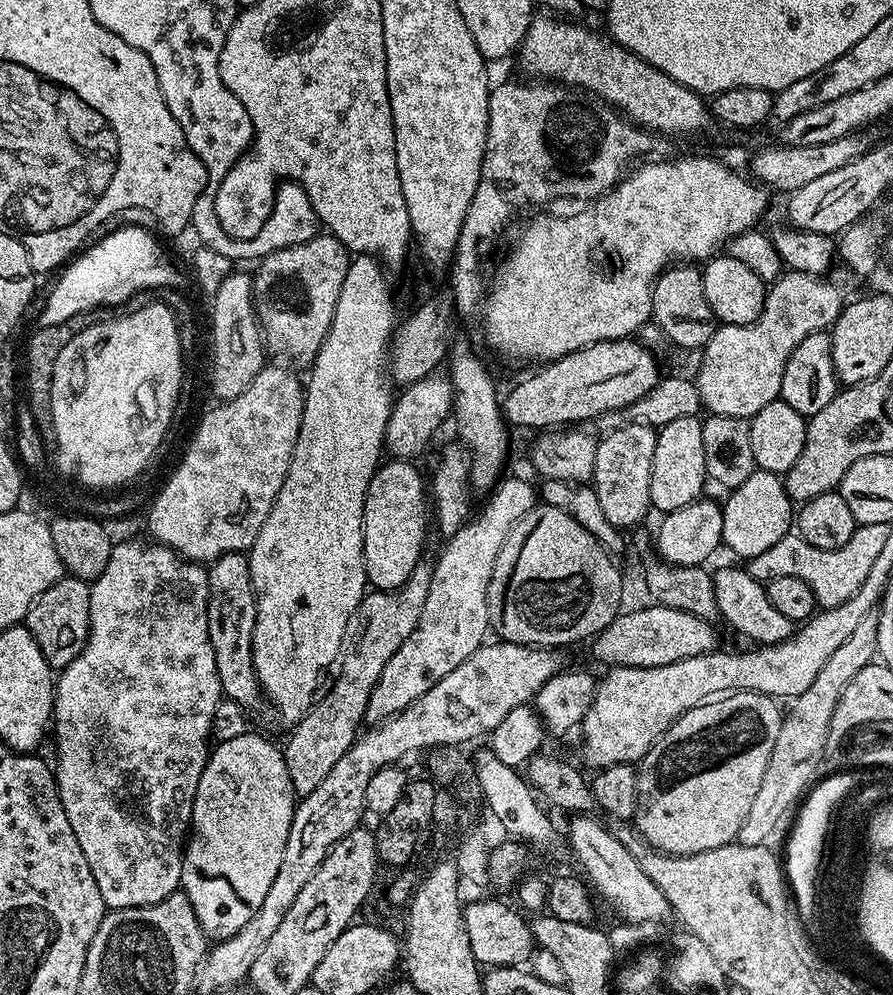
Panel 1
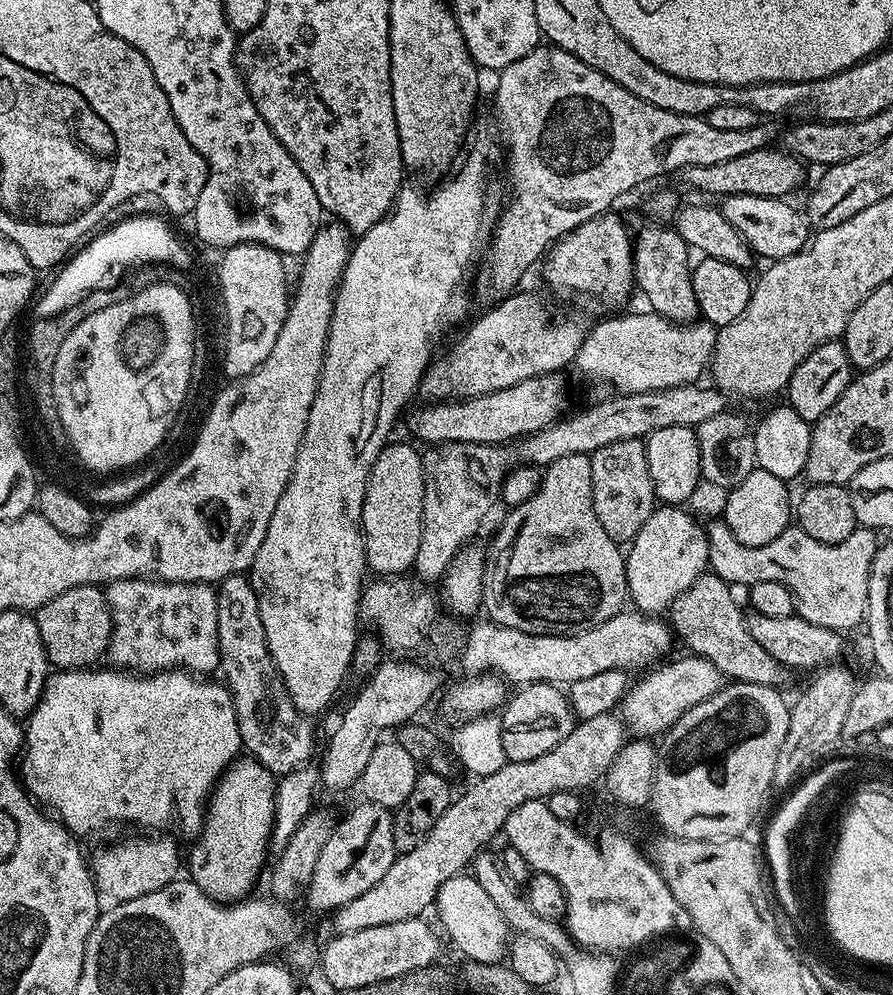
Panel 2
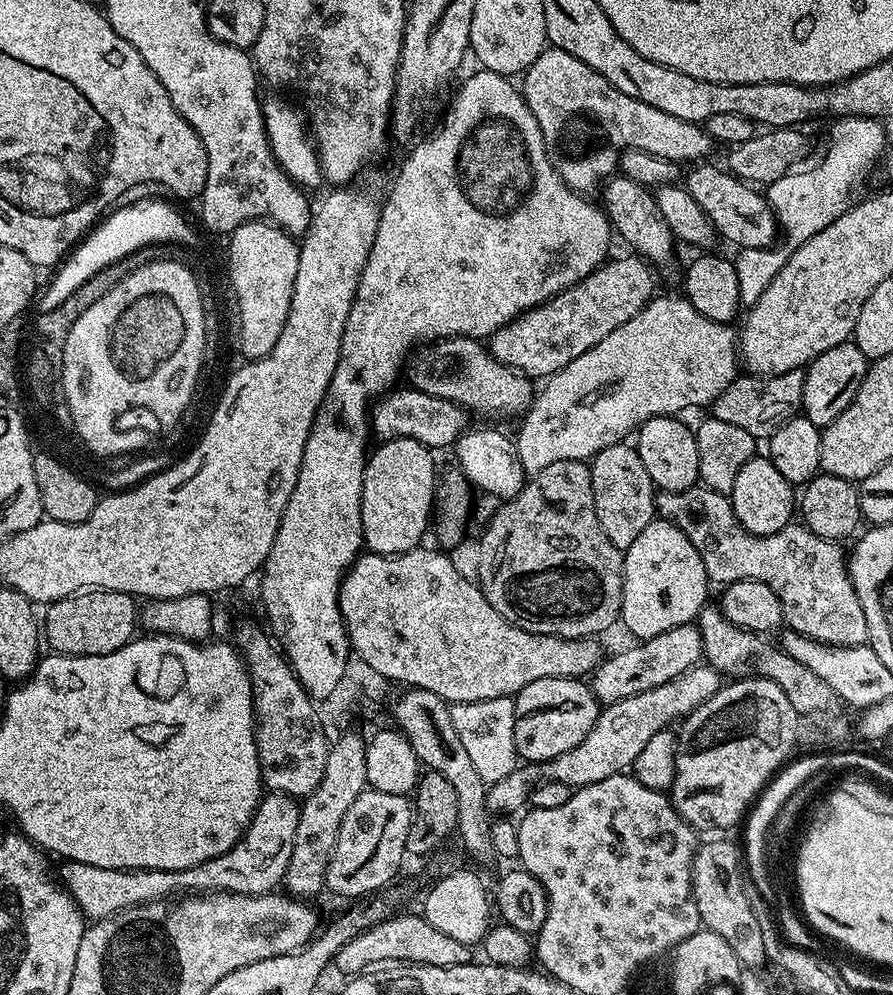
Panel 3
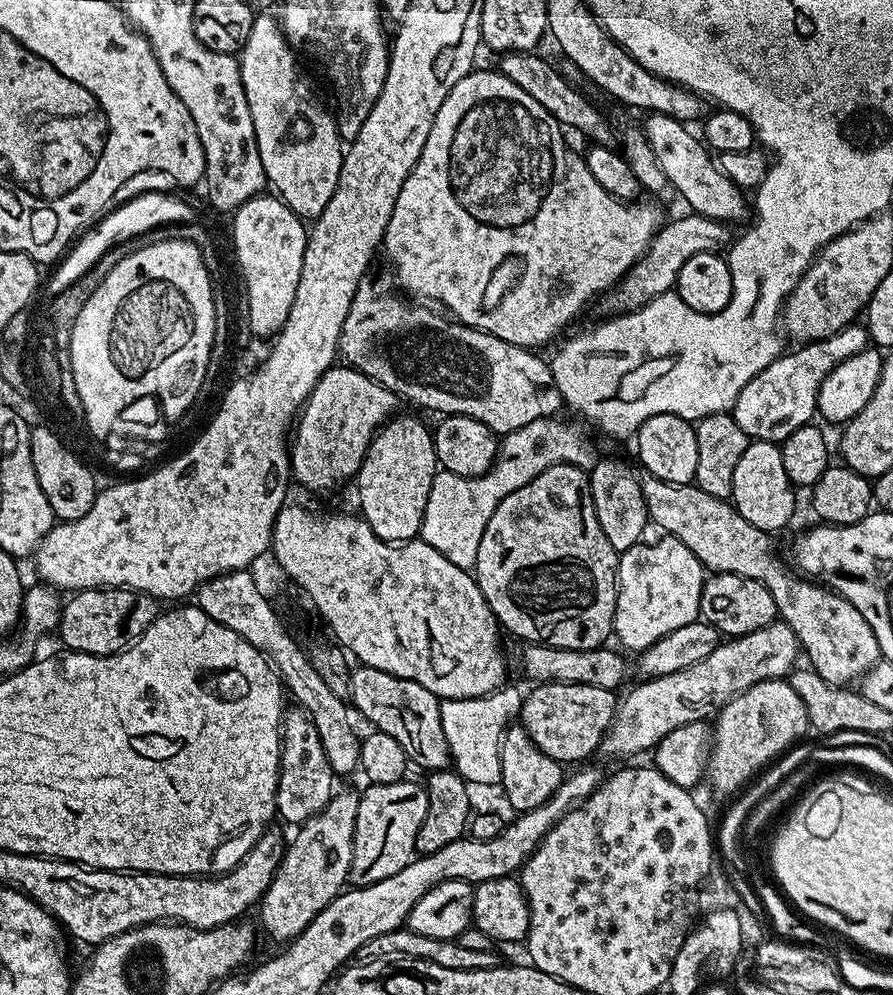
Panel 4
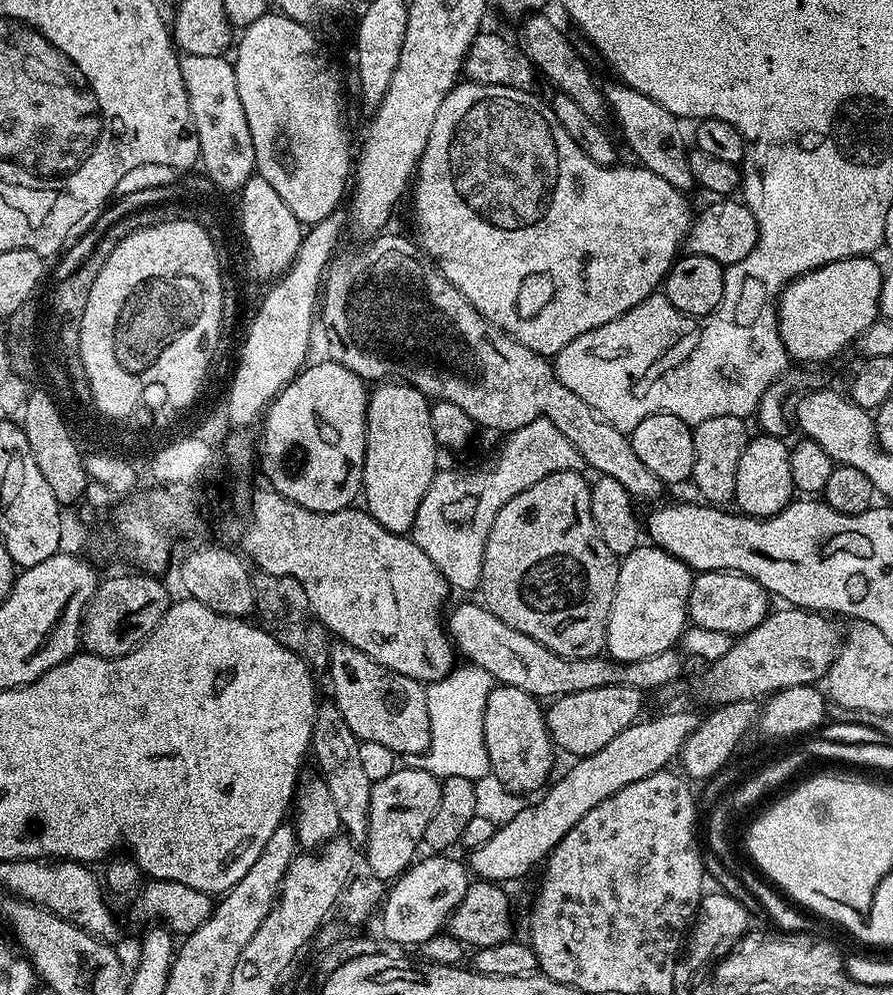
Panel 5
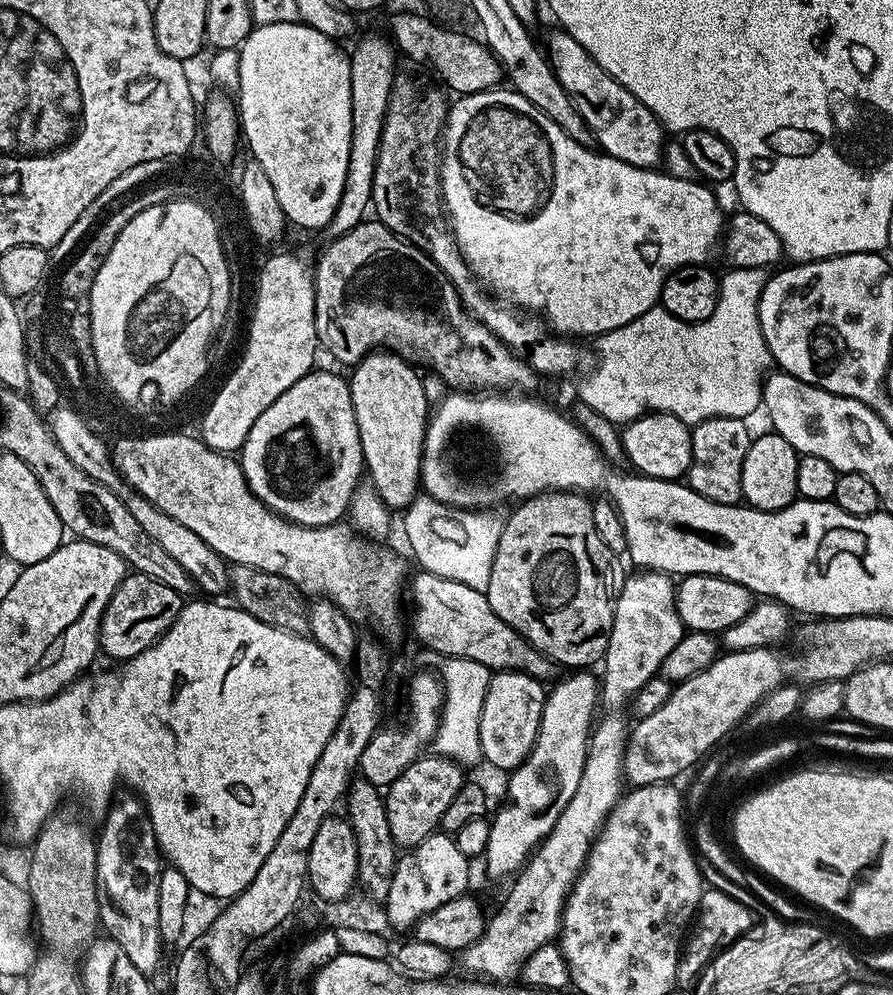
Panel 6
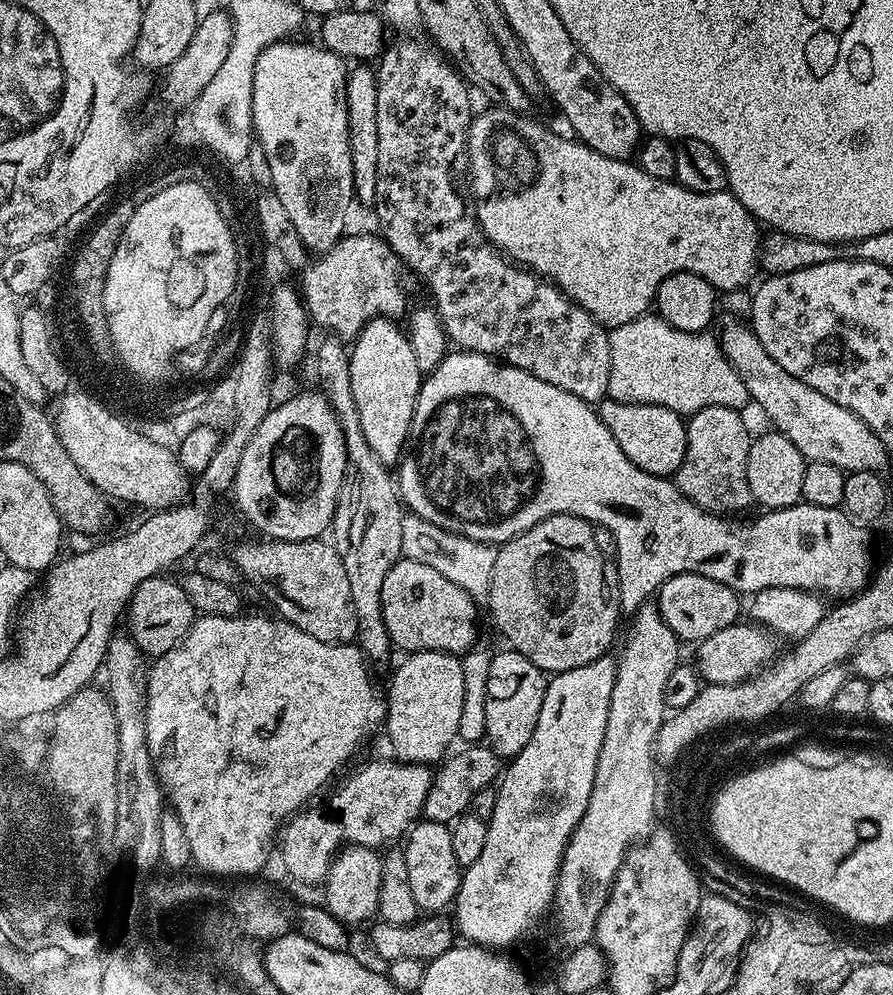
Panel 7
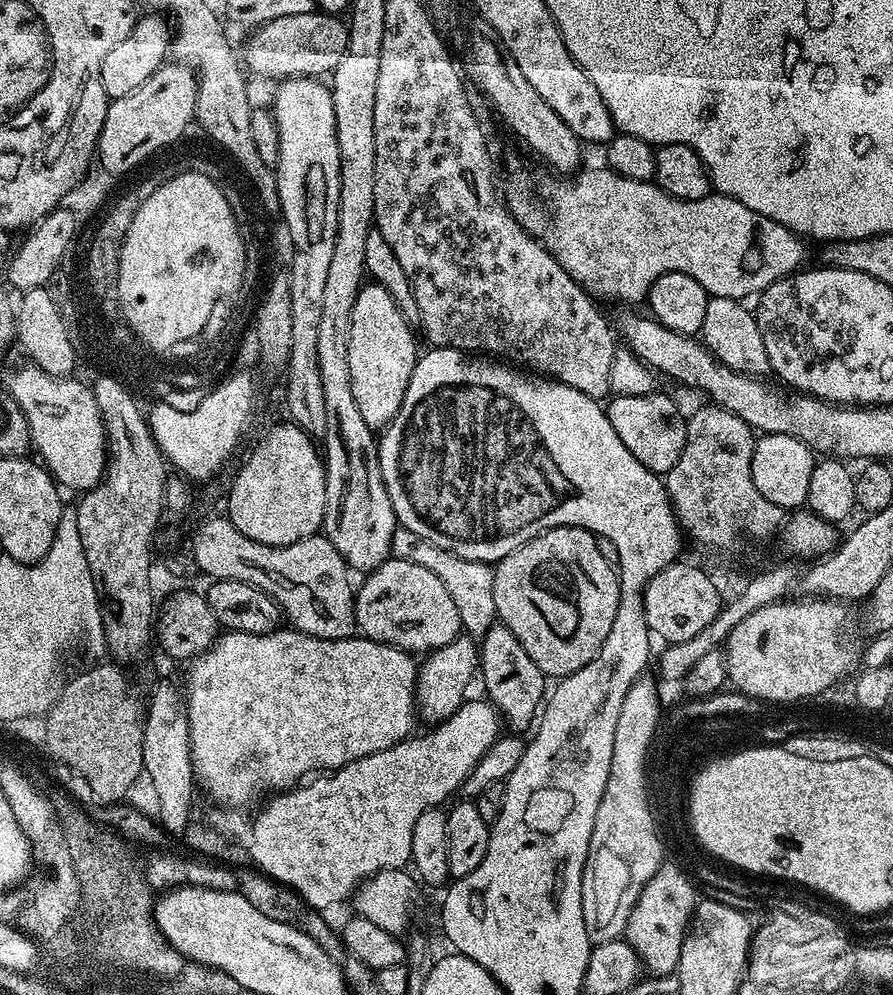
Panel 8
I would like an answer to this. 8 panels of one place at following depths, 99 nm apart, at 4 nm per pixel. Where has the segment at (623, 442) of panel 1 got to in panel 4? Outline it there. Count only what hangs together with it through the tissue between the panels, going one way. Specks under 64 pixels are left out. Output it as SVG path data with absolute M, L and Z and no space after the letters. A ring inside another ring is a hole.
M600 460L593 463L588 472L590 494L594 498L594 514L598 514L598 526L602 526L602 534L606 534L606 542L614 546L619 554L630 550L641 543L644 527L649 527L646 502L642 498L640 477L628 464L620 460Z

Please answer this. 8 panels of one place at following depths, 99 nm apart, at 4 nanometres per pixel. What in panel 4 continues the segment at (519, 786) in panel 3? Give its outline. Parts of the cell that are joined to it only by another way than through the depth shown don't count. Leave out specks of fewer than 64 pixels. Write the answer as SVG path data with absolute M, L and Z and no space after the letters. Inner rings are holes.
M777 622L745 636L725 639L710 658L702 658L702 662L694 662L694 666L686 666L686 670L641 679L641 684L630 689L617 703L616 716L601 738L599 755L620 760L639 752L651 753L670 730L715 717L735 696L758 682L787 677L797 667L796 659L801 656L802 649L794 630L786 623Z

